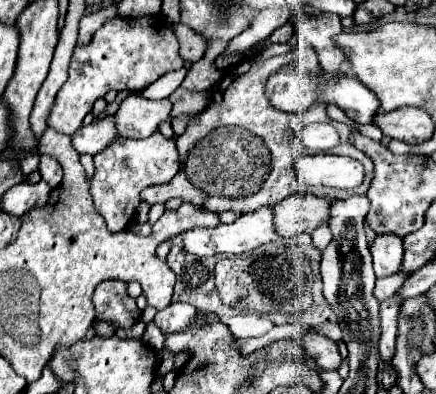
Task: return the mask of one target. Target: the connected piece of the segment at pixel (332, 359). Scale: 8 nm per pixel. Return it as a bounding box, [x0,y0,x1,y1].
[302,332,342,370]

